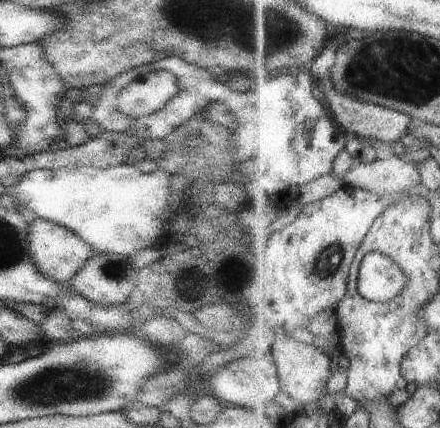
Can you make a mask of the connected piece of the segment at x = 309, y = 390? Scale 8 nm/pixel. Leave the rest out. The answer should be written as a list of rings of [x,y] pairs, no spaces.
[[[281,329],[275,337],[275,343],[271,339],[268,343],[264,344],[274,356],[277,366],[279,367],[279,376],[281,381],[282,391],[287,391],[289,396],[301,401],[313,401],[317,403],[321,397],[322,389],[327,385],[332,377],[331,367],[333,361],[327,355],[327,351],[319,349],[315,345],[307,345],[307,343],[300,343],[295,341],[293,337]]]

